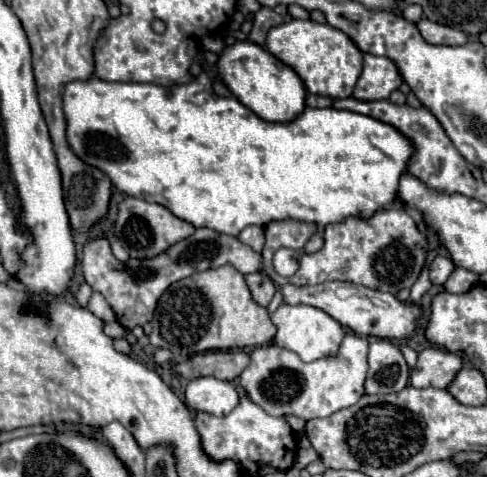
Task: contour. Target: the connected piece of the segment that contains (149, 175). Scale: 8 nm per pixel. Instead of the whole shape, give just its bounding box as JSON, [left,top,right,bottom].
[63,74,415,236]

